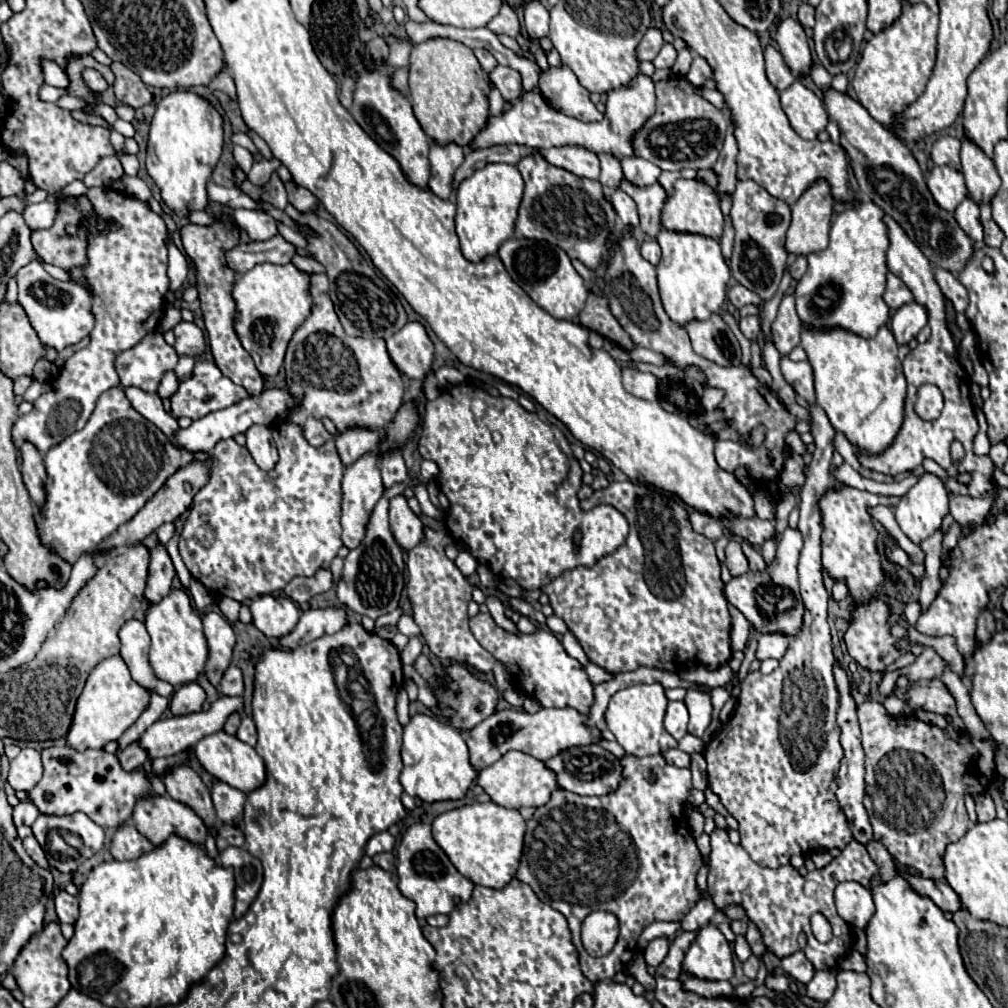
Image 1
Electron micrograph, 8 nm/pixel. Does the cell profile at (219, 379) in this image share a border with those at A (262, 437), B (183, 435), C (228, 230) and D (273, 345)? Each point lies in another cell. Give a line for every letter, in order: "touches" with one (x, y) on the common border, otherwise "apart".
A: apart
B: touches (221, 408)
C: touches (230, 378)
D: apart

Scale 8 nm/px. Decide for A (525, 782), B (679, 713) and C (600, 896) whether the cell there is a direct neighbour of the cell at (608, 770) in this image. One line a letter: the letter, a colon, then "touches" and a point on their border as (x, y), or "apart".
A: touches (553, 774)
B: apart
C: touches (597, 795)

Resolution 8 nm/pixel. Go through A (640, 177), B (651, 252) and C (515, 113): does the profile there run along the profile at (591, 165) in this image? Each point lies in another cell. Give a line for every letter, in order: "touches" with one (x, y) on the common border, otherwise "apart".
A: apart
B: apart
C: touches (569, 145)

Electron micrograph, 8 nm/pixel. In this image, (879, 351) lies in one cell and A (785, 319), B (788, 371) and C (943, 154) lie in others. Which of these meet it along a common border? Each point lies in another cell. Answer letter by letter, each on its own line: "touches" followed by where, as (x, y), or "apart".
A: touches (800, 335)
B: touches (813, 380)
C: apart

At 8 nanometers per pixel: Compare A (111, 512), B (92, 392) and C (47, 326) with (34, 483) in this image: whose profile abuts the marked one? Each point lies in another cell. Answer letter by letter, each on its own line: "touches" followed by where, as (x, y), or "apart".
A: touches (44, 483)
B: touches (33, 447)
C: apart

